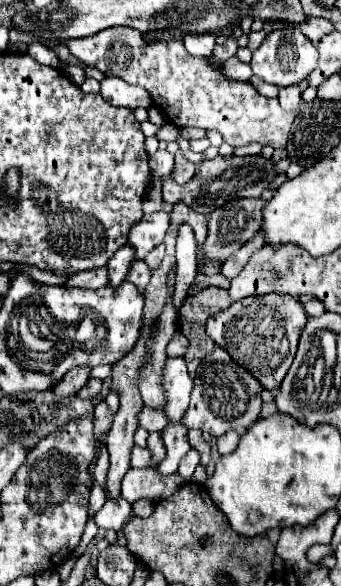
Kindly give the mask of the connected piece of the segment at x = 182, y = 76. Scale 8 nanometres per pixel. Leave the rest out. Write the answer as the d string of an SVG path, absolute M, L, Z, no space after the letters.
M108 28L96 36L84 40L68 40L70 52L86 66L98 68L104 76L120 76L128 84L142 86L154 100L154 104L164 112L170 124L178 128L204 128L218 130L224 142L232 146L246 146L258 142L262 146L270 144L274 148L284 148L290 136L290 126L294 122L294 112L284 112L278 98L260 96L250 82L230 80L222 70L212 68L206 58L190 56L182 40L168 42L130 42L120 30Z

